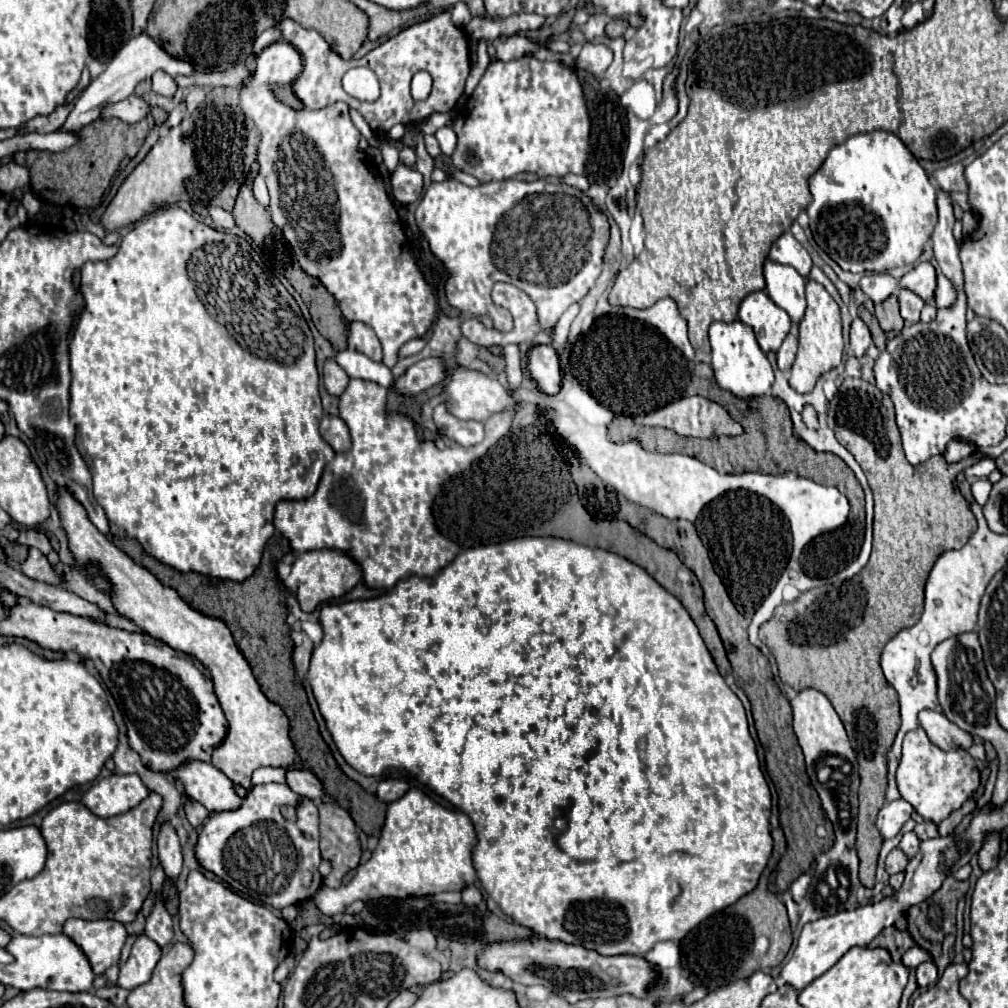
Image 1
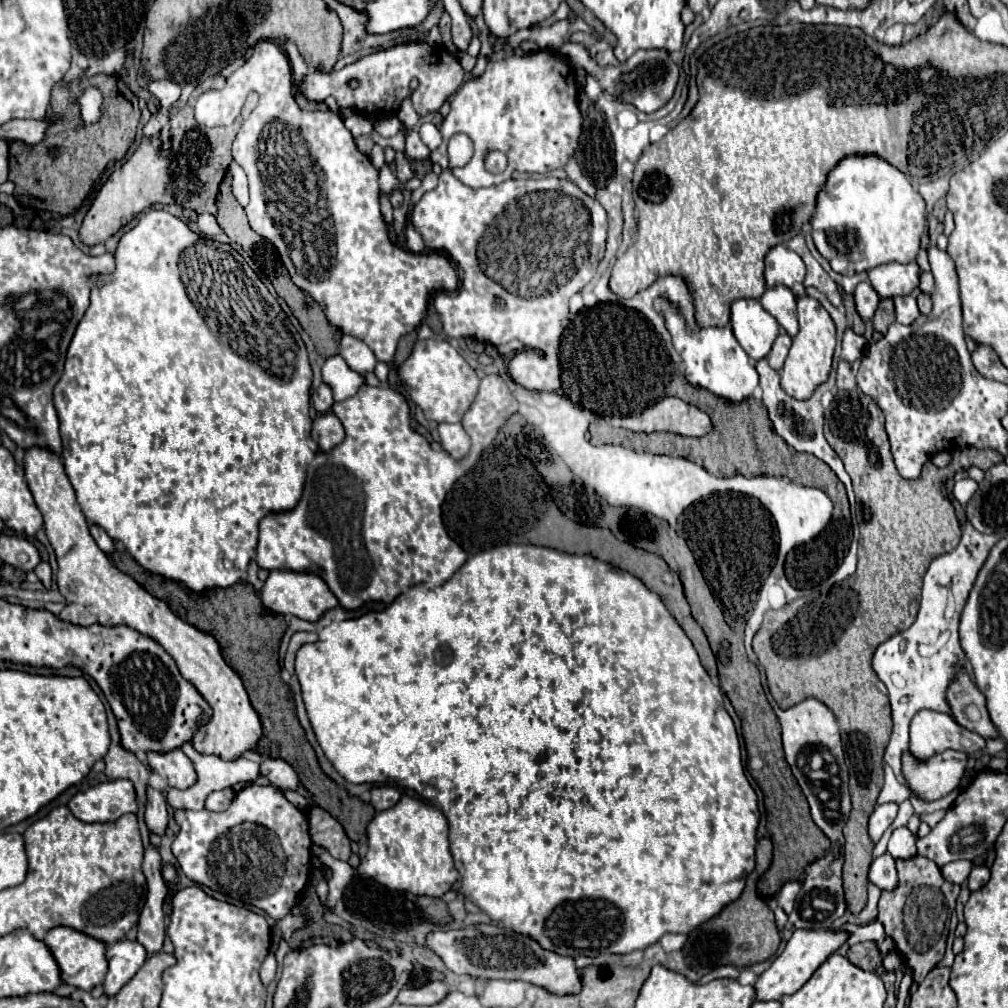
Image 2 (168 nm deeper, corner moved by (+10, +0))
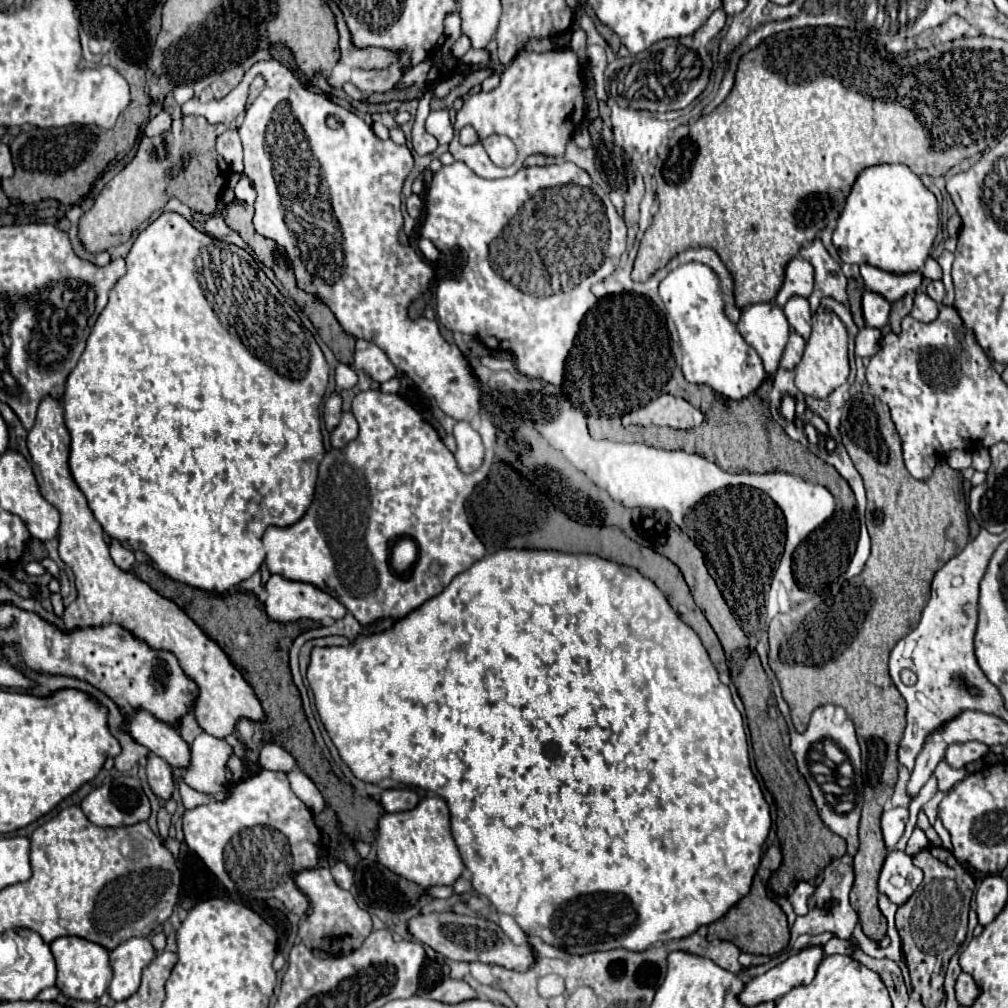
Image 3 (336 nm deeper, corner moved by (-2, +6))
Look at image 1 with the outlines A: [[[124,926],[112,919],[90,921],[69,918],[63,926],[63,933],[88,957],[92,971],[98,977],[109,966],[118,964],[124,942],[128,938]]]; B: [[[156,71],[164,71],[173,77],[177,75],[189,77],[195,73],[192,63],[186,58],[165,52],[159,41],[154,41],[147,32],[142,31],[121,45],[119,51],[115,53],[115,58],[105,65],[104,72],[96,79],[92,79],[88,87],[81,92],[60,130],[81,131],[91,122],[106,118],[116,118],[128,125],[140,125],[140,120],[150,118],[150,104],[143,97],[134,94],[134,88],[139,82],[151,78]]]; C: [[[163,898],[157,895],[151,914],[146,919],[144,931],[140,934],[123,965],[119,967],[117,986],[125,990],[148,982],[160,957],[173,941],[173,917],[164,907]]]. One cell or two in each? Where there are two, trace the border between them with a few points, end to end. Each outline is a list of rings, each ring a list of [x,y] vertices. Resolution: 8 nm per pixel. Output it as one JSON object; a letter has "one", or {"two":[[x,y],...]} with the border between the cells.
{"A":"one","B":{"two":[[133,93],[126,98],[106,103],[97,115],[97,120]]},"C":{"two":[[142,933],[150,937],[164,950]]}}

